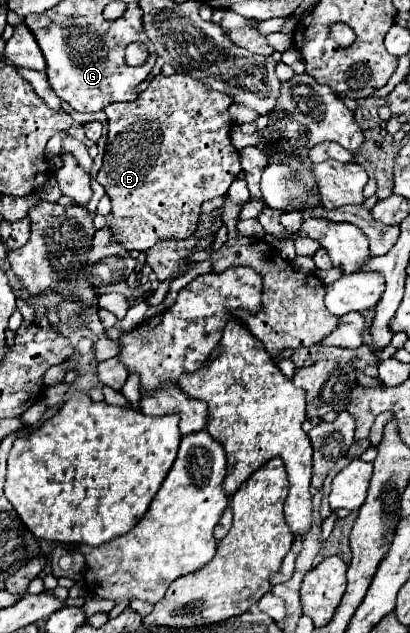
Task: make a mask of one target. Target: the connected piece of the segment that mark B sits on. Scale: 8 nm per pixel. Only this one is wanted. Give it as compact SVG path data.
M158 74L156 78L152 78L150 86L140 94L140 98L136 102L116 102L116 104L104 108L104 112L108 116L108 142L106 142L106 152L104 152L104 164L102 164L96 180L98 180L98 184L104 186L110 202L112 202L112 214L110 214L112 236L128 252L130 250L144 252L144 250L152 248L156 242L160 242L160 240L184 240L184 238L190 238L196 232L196 226L198 226L200 206L206 200L224 196L228 192L232 180L242 172L238 150L230 144L230 128L232 128L232 120L230 120L230 114L228 114L230 104L232 104L232 96L216 92L216 90L208 88L206 84L202 84L200 80L184 80L182 74L174 74L174 76Z

